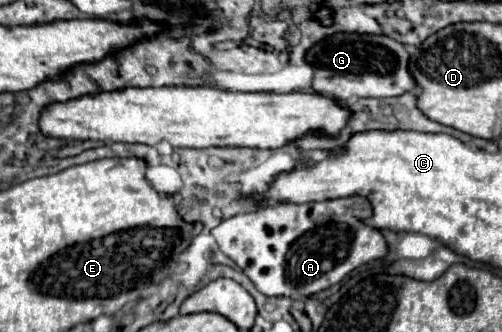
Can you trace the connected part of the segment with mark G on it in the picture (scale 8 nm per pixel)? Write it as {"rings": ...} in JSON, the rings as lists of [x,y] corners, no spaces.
{"rings":[[[336,32],[330,38],[316,42],[306,52],[306,62],[314,70],[312,88],[318,94],[334,96],[338,100],[354,98],[386,98],[398,96],[416,88],[414,78],[408,72],[410,54],[400,42],[384,34],[346,34]]]}

